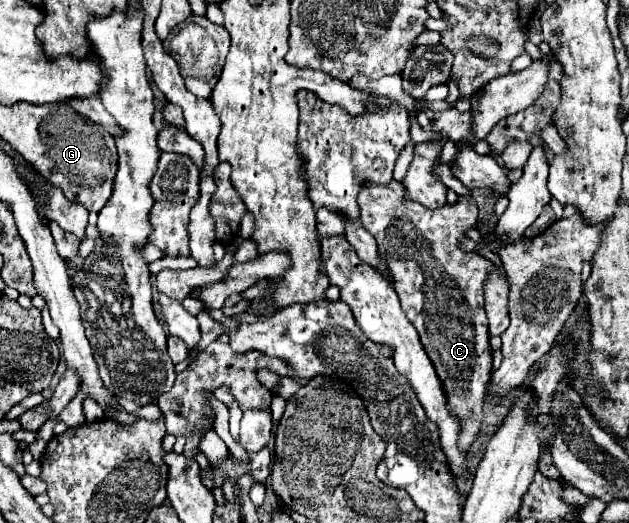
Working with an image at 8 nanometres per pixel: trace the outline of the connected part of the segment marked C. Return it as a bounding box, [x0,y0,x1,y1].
[358,180,494,452]

